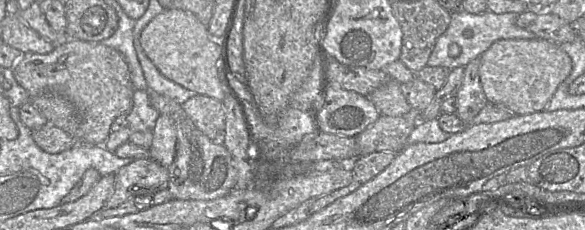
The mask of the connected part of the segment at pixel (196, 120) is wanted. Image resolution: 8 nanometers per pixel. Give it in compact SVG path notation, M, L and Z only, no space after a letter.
M195 94L181 105L197 129L209 139L221 141L225 126L222 102L206 95Z

